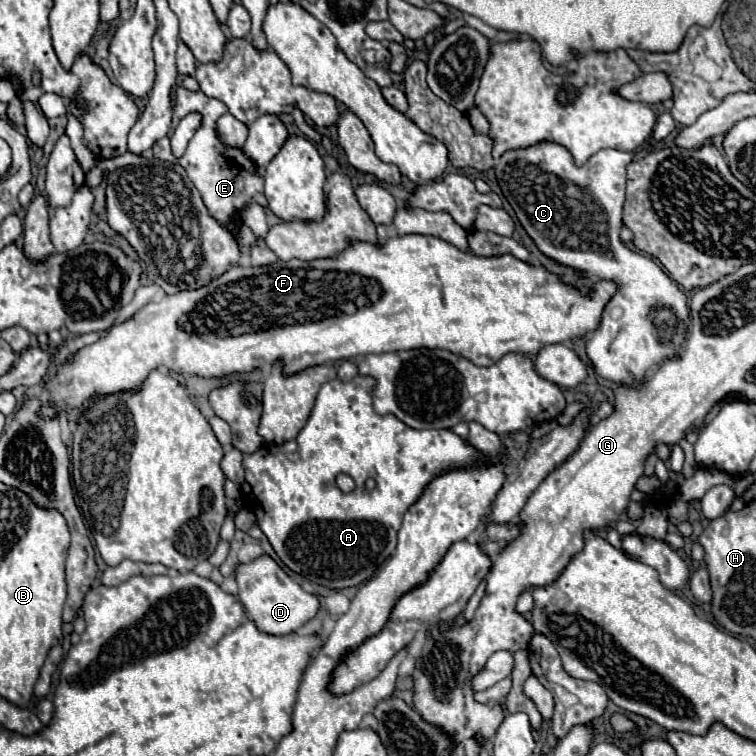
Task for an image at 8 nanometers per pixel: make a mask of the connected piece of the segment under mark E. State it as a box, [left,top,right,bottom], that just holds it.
[152,87,268,231]

